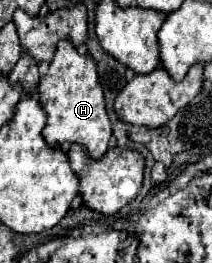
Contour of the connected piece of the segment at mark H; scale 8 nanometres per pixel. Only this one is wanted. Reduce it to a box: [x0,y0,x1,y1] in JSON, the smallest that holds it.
[39,41,113,157]

